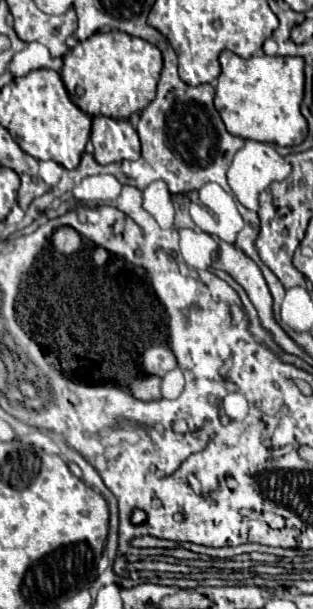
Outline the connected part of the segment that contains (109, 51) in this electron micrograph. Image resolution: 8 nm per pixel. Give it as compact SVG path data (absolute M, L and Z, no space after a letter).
M110 30L106 34L92 34L64 56L62 82L70 100L84 114L128 120L134 112L142 112L154 100L160 70L162 54L154 44L120 30Z

